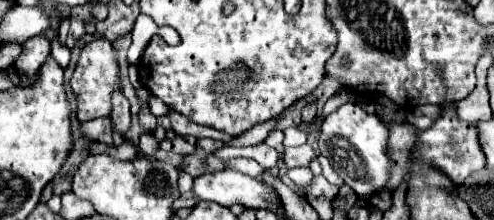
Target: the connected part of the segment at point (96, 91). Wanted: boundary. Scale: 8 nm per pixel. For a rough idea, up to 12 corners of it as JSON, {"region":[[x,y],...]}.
{"region":[[106,39],[80,51],[70,79],[80,123],[110,117],[122,91]]}

